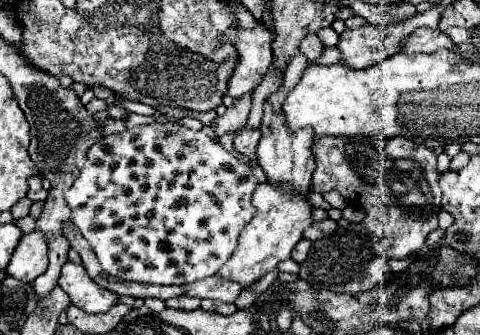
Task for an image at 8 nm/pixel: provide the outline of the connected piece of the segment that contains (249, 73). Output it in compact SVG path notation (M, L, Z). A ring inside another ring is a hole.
M259 20L257 28L243 30L231 28L227 32L231 40L235 40L235 48L239 52L239 64L229 82L229 96L239 100L243 94L253 94L261 84L271 60L273 60L273 34Z

